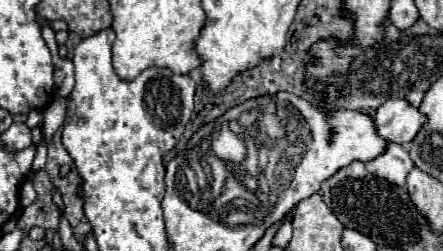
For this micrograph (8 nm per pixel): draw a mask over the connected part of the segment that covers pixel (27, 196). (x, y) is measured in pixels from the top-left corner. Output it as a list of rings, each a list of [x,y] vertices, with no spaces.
[[[25,179],[20,186],[20,205],[27,207],[36,200],[36,197],[37,193],[33,188],[32,181]]]

